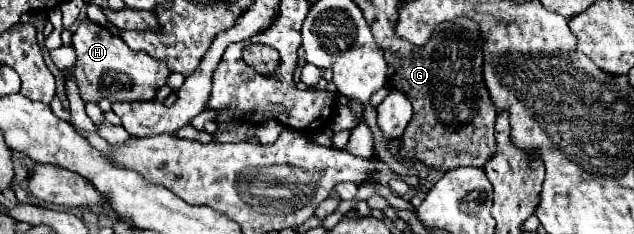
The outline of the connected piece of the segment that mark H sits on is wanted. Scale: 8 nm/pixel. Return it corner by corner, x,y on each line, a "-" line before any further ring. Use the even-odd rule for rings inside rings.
81,21
79,29
75,31
73,35
73,47
77,51
77,65
73,69
73,75
77,79
77,85
79,85
79,93
83,97
83,101
99,101
99,99
109,99
111,103
113,101
133,101
133,99
155,99
157,91
167,83
167,77
169,77
169,67
165,67
165,63
161,63
159,59
153,59
149,57
145,51
133,51
129,49
121,37
115,37
109,33
107,27
101,27
101,25
95,25
91,21

